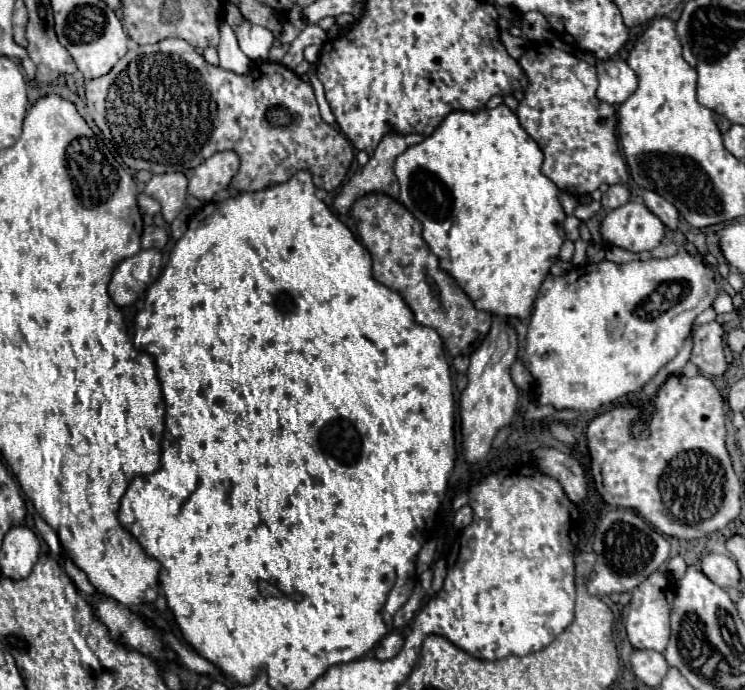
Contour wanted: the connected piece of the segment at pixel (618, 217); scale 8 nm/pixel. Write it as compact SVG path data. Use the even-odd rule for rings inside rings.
M627 202L603 218L599 232L607 244L641 254L659 246L665 226L645 204Z

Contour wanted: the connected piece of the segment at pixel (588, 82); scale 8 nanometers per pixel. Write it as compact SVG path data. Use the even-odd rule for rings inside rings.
M551 44L527 48L519 64L529 78L529 86L525 98L519 102L517 118L545 154L543 174L561 192L573 196L591 194L601 184L627 184L629 172L619 154L619 146L615 144L615 108L607 102L603 108L603 102L595 96L595 66L557 50Z

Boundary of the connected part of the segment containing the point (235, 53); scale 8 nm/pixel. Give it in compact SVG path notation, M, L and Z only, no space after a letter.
M225 20L219 22L219 36L221 36L219 46L217 46L219 60L221 60L219 66L225 70L231 70L231 72L237 72L237 74L247 74L251 70L253 62L241 52L235 32Z

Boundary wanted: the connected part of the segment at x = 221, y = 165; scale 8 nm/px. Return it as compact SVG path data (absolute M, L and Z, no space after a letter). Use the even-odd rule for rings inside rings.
M217 152L193 170L193 176L189 178L189 194L203 202L211 202L213 194L229 186L237 170L239 156L235 152Z

